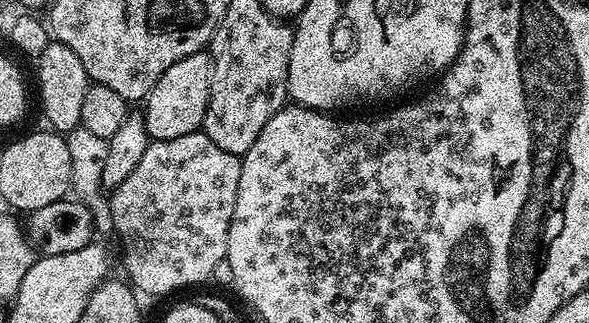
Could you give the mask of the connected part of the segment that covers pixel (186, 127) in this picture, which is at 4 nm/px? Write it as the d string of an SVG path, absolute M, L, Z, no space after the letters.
M207 51L190 54L190 58L174 62L174 66L170 66L170 70L166 70L166 74L154 82L150 94L142 101L142 113L150 140L182 138L182 134L201 131L206 118L211 81L212 57Z

